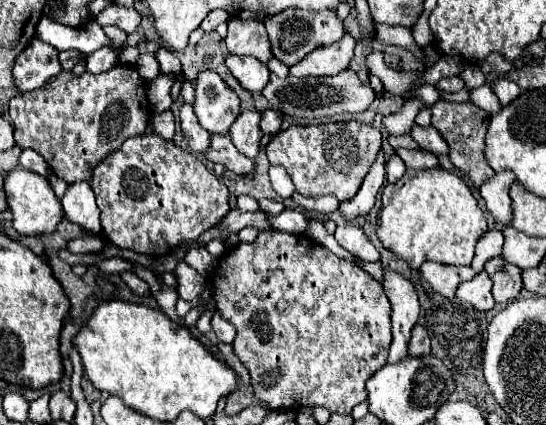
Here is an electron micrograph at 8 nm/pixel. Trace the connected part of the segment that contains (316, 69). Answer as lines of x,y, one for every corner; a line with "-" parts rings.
345,34
339,42
327,46
325,50
313,50
299,64
291,66
289,76
295,76
295,78
335,76
349,66
353,58
353,48
355,48
353,36

